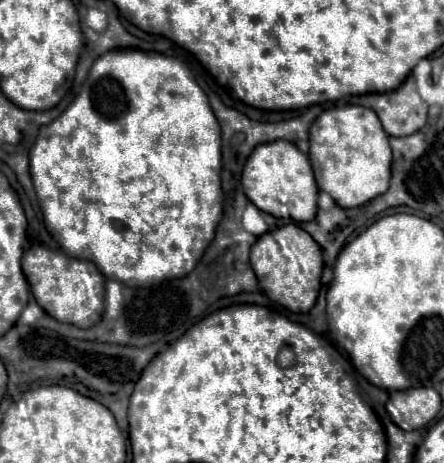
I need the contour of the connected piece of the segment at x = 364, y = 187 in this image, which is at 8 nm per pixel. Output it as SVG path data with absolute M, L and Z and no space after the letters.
M345 105L323 111L311 125L309 143L315 181L339 207L361 207L387 191L391 181L391 147L379 117L371 109Z

